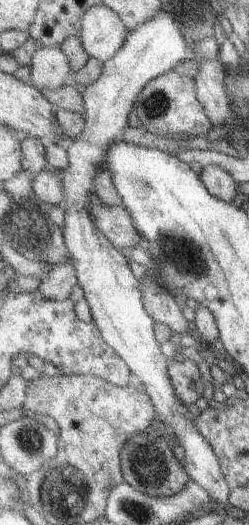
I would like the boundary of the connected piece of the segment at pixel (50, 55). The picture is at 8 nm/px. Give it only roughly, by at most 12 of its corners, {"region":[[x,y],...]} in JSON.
{"region":[[61,46],[33,56],[30,84],[40,90],[67,87],[73,74]]}

